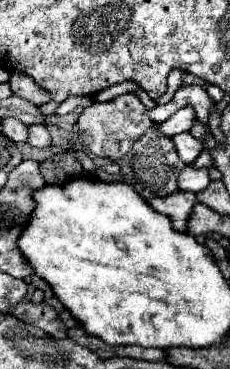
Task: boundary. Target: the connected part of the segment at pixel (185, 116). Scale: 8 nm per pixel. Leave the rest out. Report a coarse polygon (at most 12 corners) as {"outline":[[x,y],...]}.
{"outline":[[191,108],[175,112],[157,130],[167,138],[187,132],[195,120]]}

